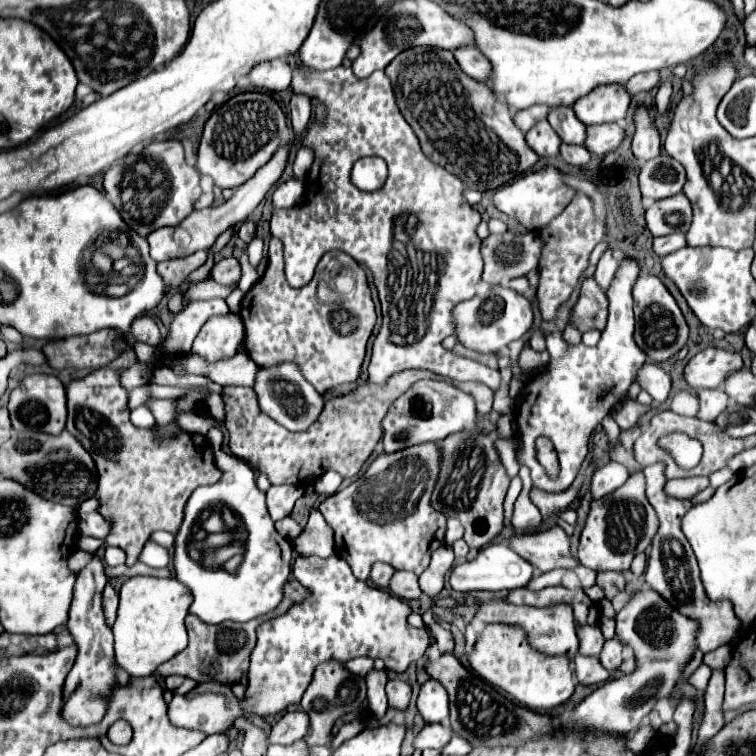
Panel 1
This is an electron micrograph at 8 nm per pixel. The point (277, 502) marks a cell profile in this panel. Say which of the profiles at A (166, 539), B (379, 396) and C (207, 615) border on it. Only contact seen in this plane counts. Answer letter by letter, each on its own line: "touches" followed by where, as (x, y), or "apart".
A: apart
B: touches (289, 484)
C: touches (267, 508)

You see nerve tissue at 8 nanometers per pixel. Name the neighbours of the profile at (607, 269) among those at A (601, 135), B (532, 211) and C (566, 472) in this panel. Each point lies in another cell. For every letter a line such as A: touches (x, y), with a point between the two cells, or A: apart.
A: apart
B: apart
C: touches (614, 274)

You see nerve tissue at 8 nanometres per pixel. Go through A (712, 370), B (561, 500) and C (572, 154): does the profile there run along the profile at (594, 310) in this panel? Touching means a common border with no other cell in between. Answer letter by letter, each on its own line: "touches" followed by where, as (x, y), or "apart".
A: apart
B: apart
C: apart

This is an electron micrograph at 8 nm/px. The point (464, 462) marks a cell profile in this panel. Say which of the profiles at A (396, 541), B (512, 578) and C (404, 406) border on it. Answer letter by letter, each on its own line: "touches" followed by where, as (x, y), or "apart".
A: touches (434, 483)
B: touches (485, 545)
C: touches (456, 431)

